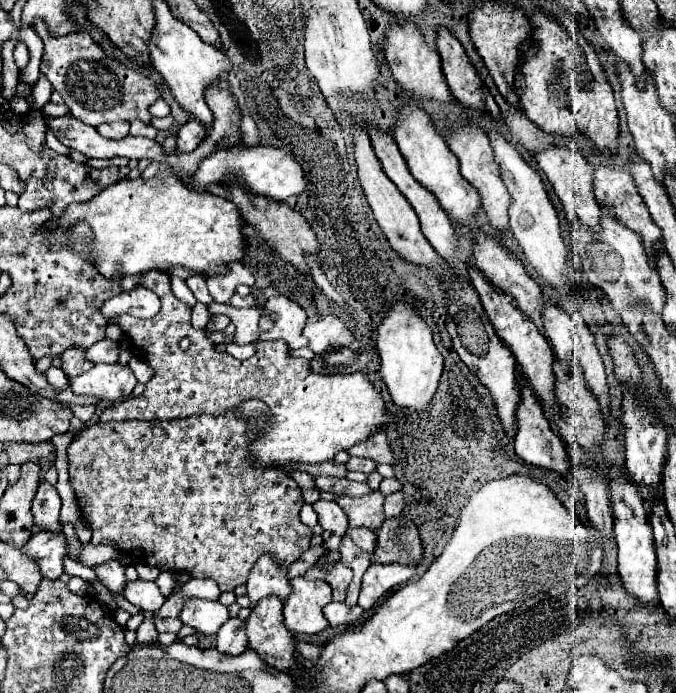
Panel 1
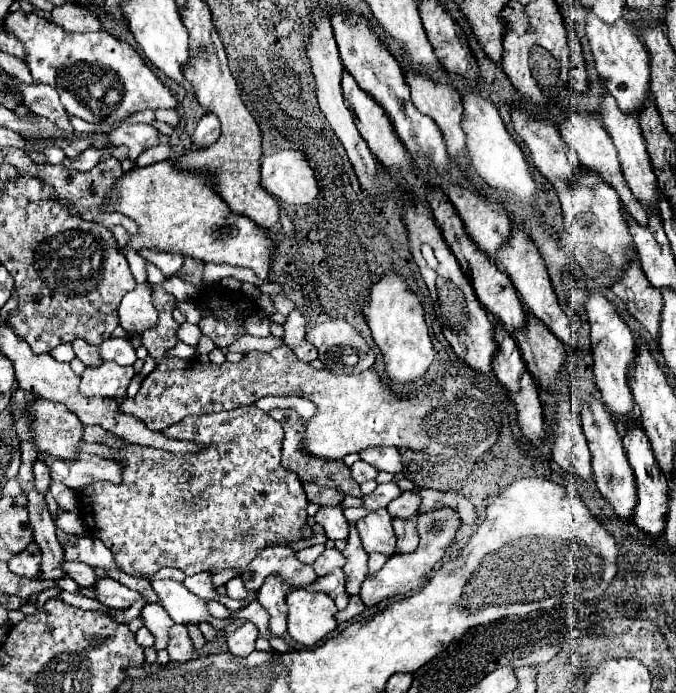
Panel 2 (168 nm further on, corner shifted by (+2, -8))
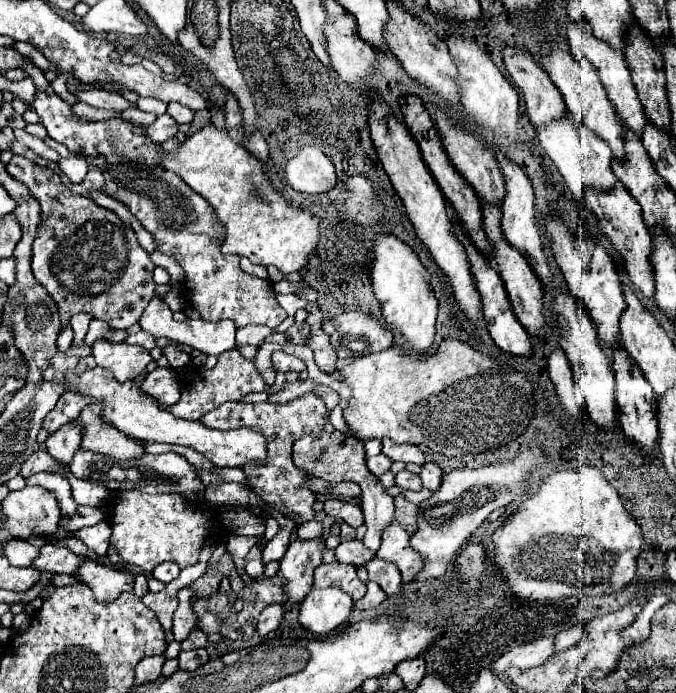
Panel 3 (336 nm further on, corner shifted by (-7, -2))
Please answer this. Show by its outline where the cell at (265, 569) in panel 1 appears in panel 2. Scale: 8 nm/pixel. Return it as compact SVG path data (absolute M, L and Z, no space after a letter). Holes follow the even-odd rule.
M267 546L245 568L241 578L247 590L259 590L269 574L281 574L281 578L295 588L303 588L317 580L315 570L307 564L301 564L289 546Z

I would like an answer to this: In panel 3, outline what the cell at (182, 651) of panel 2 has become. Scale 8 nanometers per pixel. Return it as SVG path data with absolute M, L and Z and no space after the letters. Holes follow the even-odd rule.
M194 648L194 650L180 650L178 654L180 660L180 668L182 670L196 670L198 666L202 666L204 662L208 662L208 652L204 648Z

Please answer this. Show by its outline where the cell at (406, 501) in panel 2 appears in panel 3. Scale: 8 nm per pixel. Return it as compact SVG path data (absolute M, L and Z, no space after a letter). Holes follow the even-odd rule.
M434 462L424 464L422 472L420 472L420 480L422 480L422 488L424 490L436 492L438 486L440 486L440 482L442 482L442 470Z

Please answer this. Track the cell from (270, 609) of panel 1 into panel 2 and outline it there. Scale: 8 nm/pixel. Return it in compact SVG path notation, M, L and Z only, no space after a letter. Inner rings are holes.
M269 576L259 588L257 600L271 614L269 630L273 636L283 636L287 632L287 594L293 592L289 584L281 580L281 576Z

